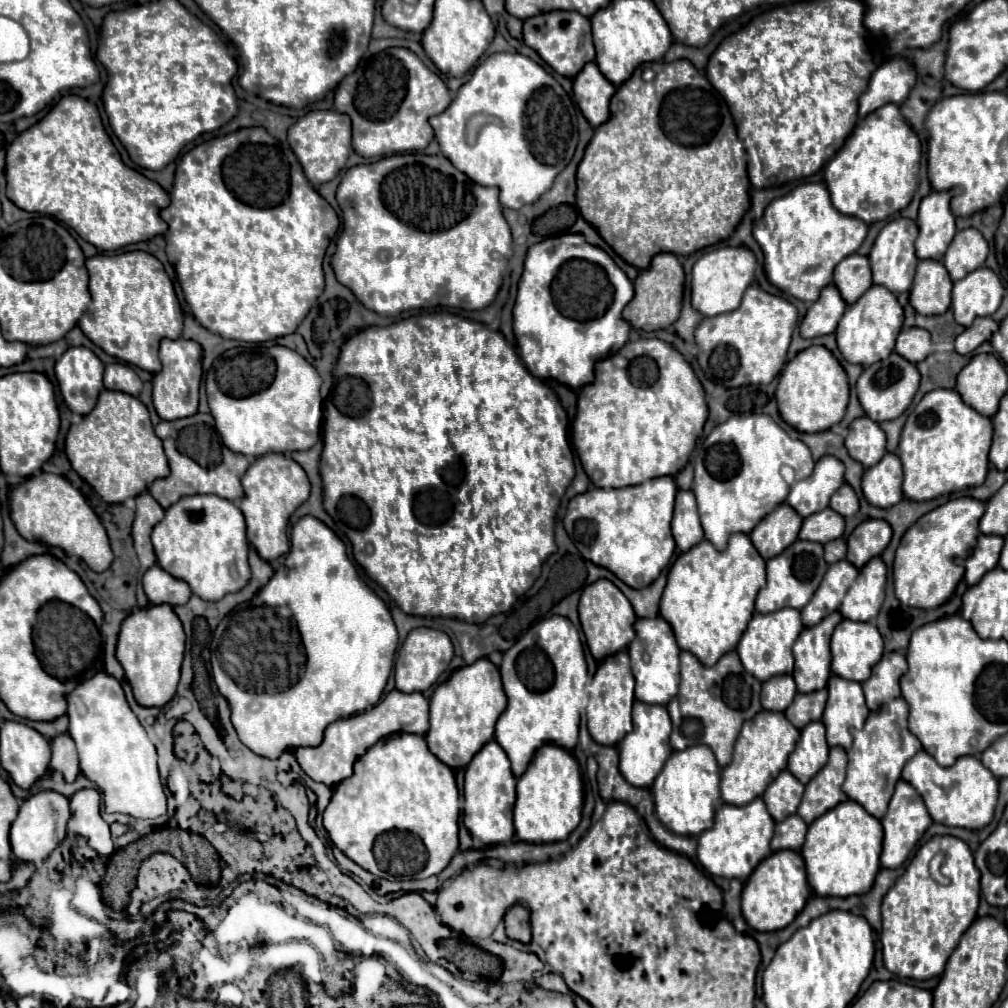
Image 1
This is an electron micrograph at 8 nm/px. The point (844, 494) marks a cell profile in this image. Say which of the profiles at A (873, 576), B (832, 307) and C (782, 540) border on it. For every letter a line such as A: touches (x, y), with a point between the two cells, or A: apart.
A: apart
B: apart
C: apart

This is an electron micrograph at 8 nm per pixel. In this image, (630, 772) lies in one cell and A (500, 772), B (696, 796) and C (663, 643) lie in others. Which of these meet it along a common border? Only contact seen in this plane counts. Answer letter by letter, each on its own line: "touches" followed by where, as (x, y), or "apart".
A: apart
B: touches (661, 769)
C: touches (649, 703)

